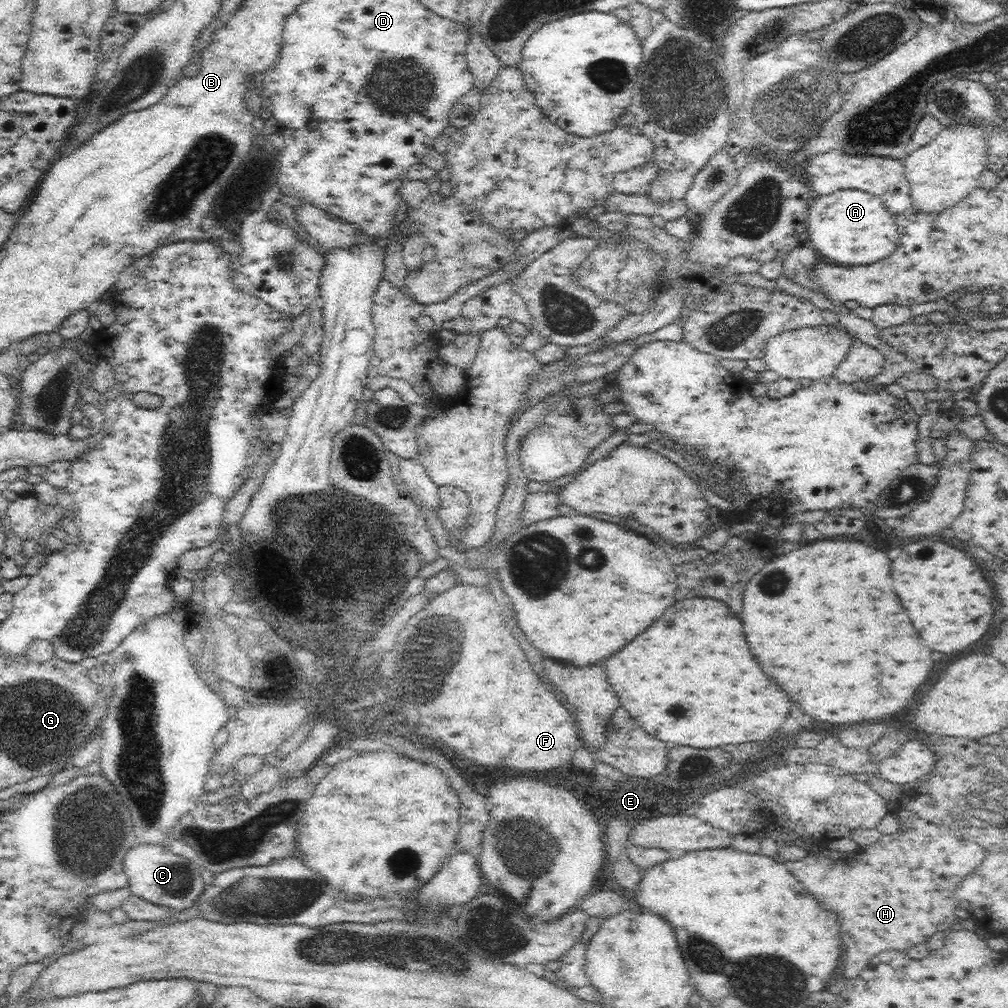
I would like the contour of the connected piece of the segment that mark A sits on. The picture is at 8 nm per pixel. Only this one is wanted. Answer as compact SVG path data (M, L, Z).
M838 190L828 196L820 196L808 209L807 232L809 244L820 250L826 258L840 265L870 264L892 254L896 244L894 216L886 210L878 196L864 190Z

